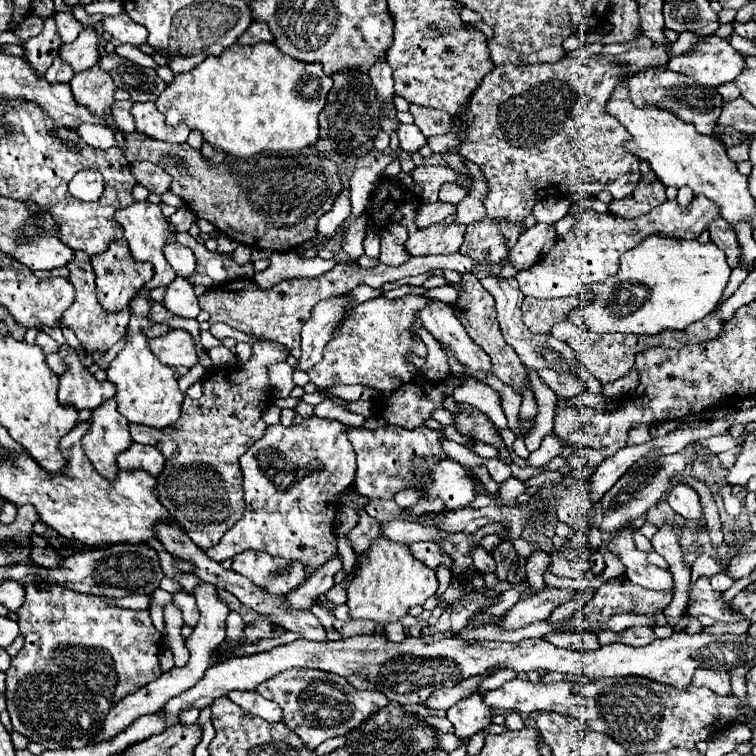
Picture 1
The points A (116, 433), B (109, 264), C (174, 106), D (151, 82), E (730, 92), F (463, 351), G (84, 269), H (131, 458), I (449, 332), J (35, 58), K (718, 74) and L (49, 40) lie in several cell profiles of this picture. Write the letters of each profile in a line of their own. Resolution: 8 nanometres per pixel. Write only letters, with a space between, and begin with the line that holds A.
A
B
C
D
E
F I
G
H
J L
K

